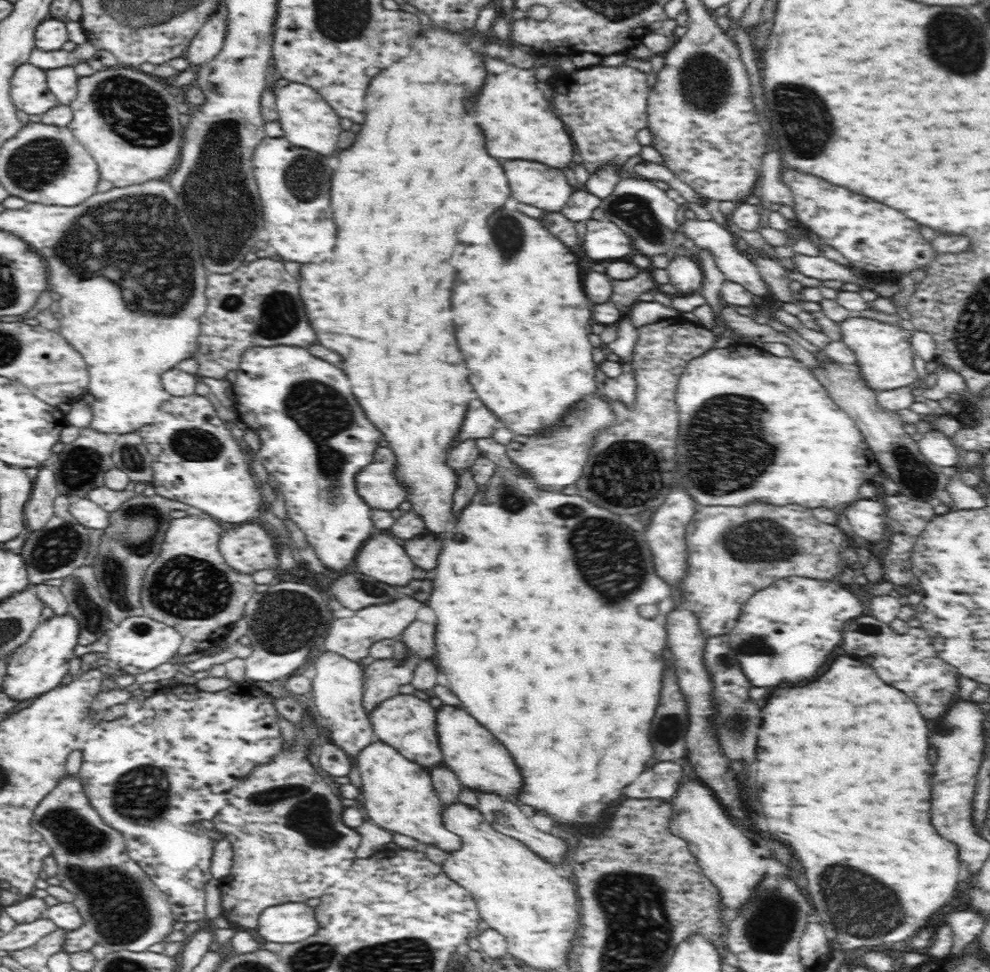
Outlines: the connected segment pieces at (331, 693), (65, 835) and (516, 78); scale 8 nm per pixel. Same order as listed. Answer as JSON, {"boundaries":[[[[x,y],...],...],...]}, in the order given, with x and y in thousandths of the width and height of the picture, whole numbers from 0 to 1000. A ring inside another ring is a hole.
{"boundaries":[[[[325,674],[317,682],[319,694],[314,701],[315,714],[310,720],[311,726],[319,726],[318,730],[327,739],[327,747],[333,750],[337,766],[347,771],[352,779],[361,780],[370,766],[383,761],[376,749],[369,725],[366,724],[367,685],[363,681],[341,674]]],[[[67,798],[56,807],[34,832],[34,854],[44,859],[44,864],[51,869],[53,880],[59,888],[57,903],[61,913],[75,921],[73,933],[77,934],[84,945],[81,955],[69,958],[63,972],[64,978],[69,981],[75,979],[89,979],[97,971],[107,975],[107,979],[145,979],[151,973],[164,970],[170,961],[176,959],[177,944],[169,923],[152,906],[143,893],[129,881],[127,867],[122,856],[110,851],[91,827],[83,807]]],[[[492,58],[491,64],[495,64],[495,70],[491,70],[495,72],[495,82],[491,82],[491,99],[487,99],[487,128],[491,128],[493,146],[499,146],[491,148],[495,160],[511,165],[535,165],[556,173],[572,173],[578,167],[580,148],[545,94],[540,72],[528,71]]]]}

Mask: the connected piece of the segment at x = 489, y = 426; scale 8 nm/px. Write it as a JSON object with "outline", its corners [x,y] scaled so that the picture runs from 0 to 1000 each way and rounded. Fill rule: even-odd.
{"outline":[[[477,412],[473,416],[473,422],[471,422],[468,432],[463,447],[458,451],[459,455],[455,457],[455,462],[464,459],[468,454],[497,450],[499,441],[503,439],[500,436],[499,428],[495,428],[495,424],[491,424],[491,420],[487,420],[487,416],[483,416],[483,412]]]}

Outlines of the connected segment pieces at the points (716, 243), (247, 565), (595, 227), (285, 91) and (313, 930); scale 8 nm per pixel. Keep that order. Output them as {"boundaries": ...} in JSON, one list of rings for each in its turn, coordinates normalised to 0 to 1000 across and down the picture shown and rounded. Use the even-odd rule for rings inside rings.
{"boundaries":[[[[693,225],[689,237],[698,251],[703,251],[709,256],[713,256],[719,259],[721,267],[725,273],[725,276],[732,282],[733,288],[742,290],[748,295],[752,295],[758,302],[768,305],[768,307],[776,307],[779,300],[776,297],[776,293],[772,290],[772,287],[768,284],[765,274],[761,271],[760,260],[749,260],[743,255],[743,243],[738,240],[733,233],[729,234],[722,227],[718,226],[706,226]]],[[[242,538],[224,547],[220,566],[229,582],[244,592],[255,592],[261,586],[281,585],[282,563],[273,545],[261,539]]],[[[596,226],[592,230],[590,259],[598,267],[622,267],[636,261],[632,255],[632,241],[618,228]]],[[[292,85],[283,90],[279,98],[279,109],[282,119],[282,130],[290,146],[301,152],[310,152],[325,160],[333,160],[339,154],[343,138],[343,120],[339,114],[316,91],[307,86]]],[[[287,929],[264,938],[261,960],[271,969],[301,970],[320,961],[322,947],[309,929]]]]}

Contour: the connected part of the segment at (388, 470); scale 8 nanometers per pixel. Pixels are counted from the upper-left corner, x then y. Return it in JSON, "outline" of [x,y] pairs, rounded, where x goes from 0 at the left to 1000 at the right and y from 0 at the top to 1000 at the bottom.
{"outline":[[[382,461],[382,467],[378,466],[378,473],[372,479],[366,481],[366,490],[362,490],[362,508],[374,519],[376,525],[398,525],[402,523],[412,511],[412,501],[406,499],[398,490],[398,479],[400,479],[400,468],[394,461]]]}

